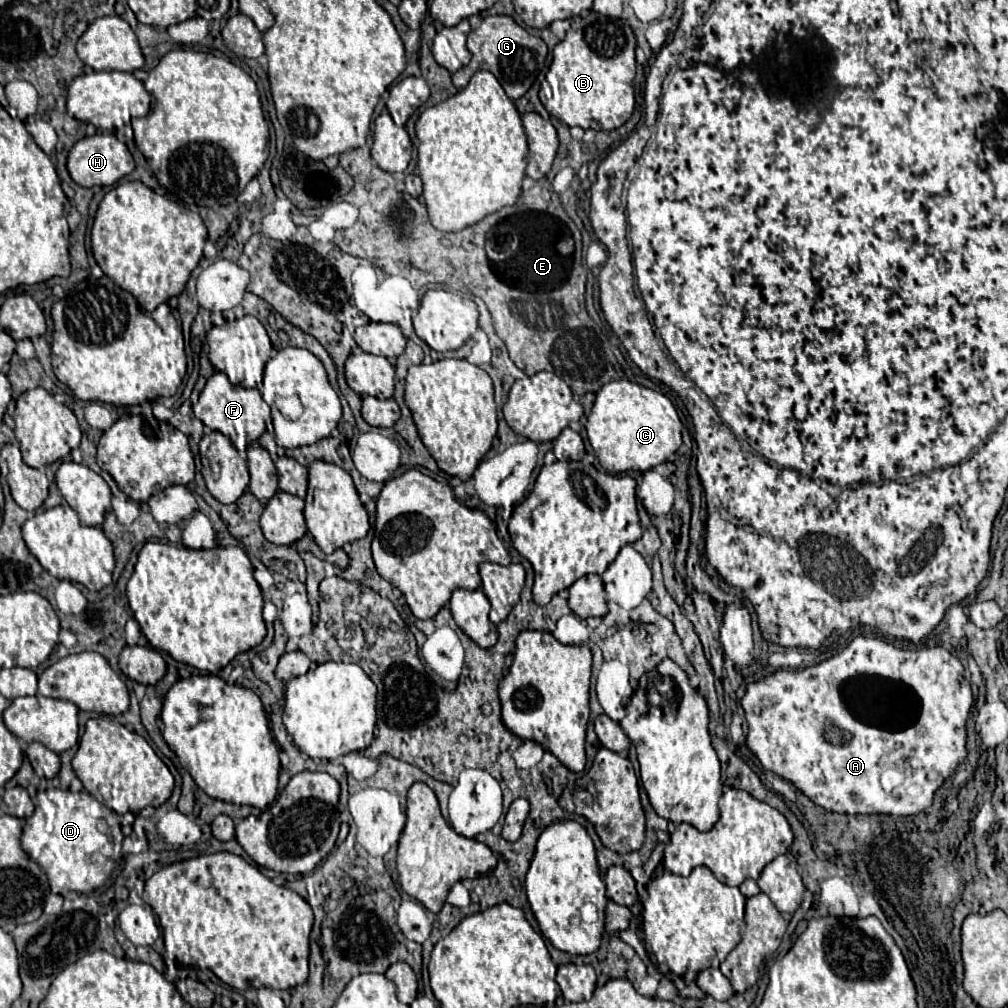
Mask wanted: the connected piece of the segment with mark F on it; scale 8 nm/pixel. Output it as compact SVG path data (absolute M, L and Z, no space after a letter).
M215 372L207 380L199 402L193 406L193 412L207 428L225 434L241 456L245 456L245 450L251 446L251 442L255 442L265 432L265 418L269 418L269 406L261 398L259 390L231 384L223 372Z

